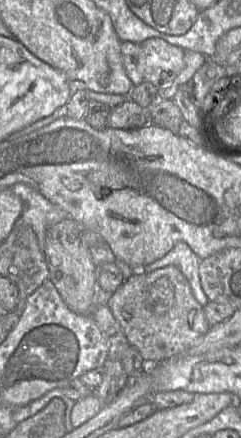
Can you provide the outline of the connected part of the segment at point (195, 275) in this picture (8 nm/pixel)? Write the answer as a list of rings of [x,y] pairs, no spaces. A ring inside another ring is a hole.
[[[177,242],[164,257],[137,271],[149,273],[167,266],[177,267],[188,280],[194,297],[202,306],[205,306],[209,299],[201,285],[200,263],[199,256],[185,242]]]

